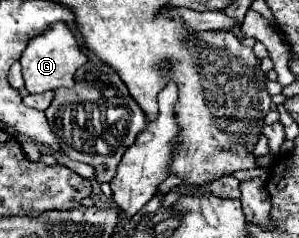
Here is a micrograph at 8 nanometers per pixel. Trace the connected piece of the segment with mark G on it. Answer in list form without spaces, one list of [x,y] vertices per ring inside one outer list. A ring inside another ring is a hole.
[[[60,22],[60,24],[52,26],[50,30],[46,30],[44,34],[38,34],[36,38],[32,38],[32,42],[22,52],[20,64],[22,64],[22,76],[26,82],[26,90],[30,94],[42,94],[42,92],[56,90],[62,86],[72,88],[76,70],[80,66],[84,66],[86,62],[88,62],[88,58],[82,52],[74,32],[68,28],[68,24]]]

